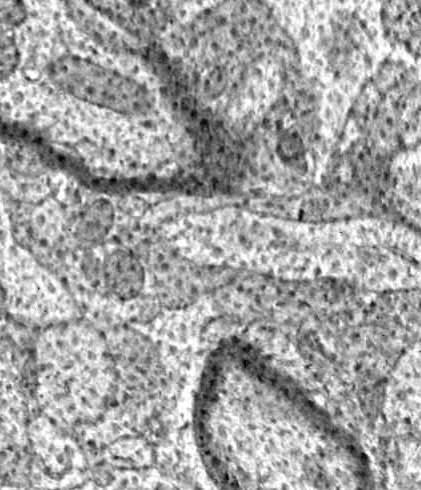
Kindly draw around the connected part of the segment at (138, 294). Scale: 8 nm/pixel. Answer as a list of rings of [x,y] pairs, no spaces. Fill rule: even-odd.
[[[117,239],[61,254],[66,287],[83,319],[102,336],[103,331],[126,326],[130,321],[147,323],[159,313],[161,303],[146,258],[125,248]]]

